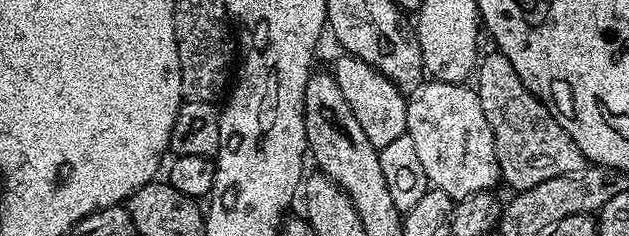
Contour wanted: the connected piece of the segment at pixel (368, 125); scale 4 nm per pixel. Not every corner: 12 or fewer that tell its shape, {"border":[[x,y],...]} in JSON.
{"border":[[340,55],[333,74],[365,137],[407,134],[408,96],[376,67]]}

